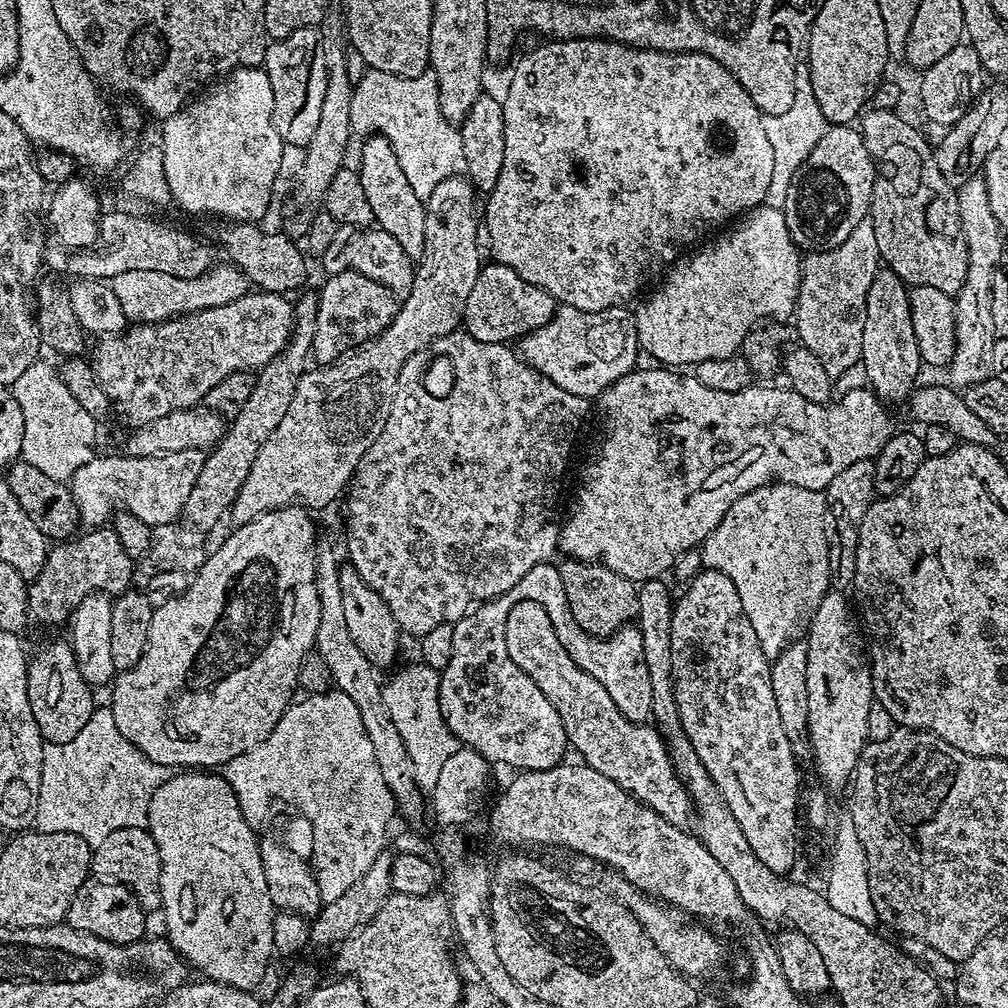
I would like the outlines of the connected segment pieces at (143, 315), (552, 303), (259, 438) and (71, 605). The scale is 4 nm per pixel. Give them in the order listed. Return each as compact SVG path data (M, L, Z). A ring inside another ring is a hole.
M231 262L219 264L217 263L209 268L203 276L198 276L193 280L178 276L169 278L163 274L125 274L115 277L114 287L122 310L125 314L130 313L133 321L159 322L165 319L169 313L183 314L194 312L198 308L213 308L219 304L236 300L239 296L245 296L250 290L248 277ZM164 292L168 295L168 304L164 301Z
M488 262L481 267L478 282L470 289L470 298L466 298L462 328L478 338L478 342L508 344L538 326L546 326L557 307L556 299L549 292L526 282L526 278L510 270L510 266Z
M315 295L304 296L300 301L295 301L292 336L288 345L256 372L250 398L246 398L246 402L235 409L236 417L230 420L224 437L205 455L204 465L186 498L182 513L183 519L197 533L208 534L223 516L225 519L229 515L238 490L242 490L242 482L246 482L246 474L250 474L254 458L258 458L258 450L262 450L262 442L266 442L266 438L270 438L270 434L278 430L278 422L286 418L286 410L290 410L294 390L298 390L298 382L310 368L317 314L318 300Z
M96 526L85 536L79 536L53 543L42 570L31 577L28 611L35 623L37 620L40 624L67 625L82 598L104 589L112 594L129 591L131 584L128 583L134 580L134 561L126 552L126 546L122 546L122 538L118 538L115 527Z

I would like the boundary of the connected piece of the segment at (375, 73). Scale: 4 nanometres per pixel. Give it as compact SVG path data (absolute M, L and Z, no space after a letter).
M374 68L365 71L364 77L355 84L350 102L350 122L353 129L365 128L365 133L379 134L388 139L390 146L394 146L394 154L398 154L398 166L402 166L402 174L406 174L414 194L418 194L418 198L423 201L427 201L429 194L440 182L465 171L460 129L443 116L439 94L440 86L435 75L395 76Z

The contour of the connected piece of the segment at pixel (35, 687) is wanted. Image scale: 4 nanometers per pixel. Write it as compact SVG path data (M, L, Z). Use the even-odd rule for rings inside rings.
M67 643L46 649L37 660L28 660L28 692L38 730L50 744L70 742L70 738L90 722L98 707L98 700L92 697L93 685L86 683L77 670L76 655Z

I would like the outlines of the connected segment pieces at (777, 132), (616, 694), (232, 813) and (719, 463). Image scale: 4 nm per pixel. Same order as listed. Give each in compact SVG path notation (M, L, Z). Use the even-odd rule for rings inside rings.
M807 78L801 79L794 90L794 103L790 110L786 110L786 114L764 116L764 125L766 138L770 138L770 147L774 149L774 175L770 178L770 190L766 190L764 204L770 208L783 209L792 179L806 162L810 150L818 146L818 138L822 138L826 127L822 110L818 110L818 98L814 98L812 83Z
M545 562L534 566L523 578L518 578L506 594L495 596L493 600L483 601L471 612L452 625L454 630L454 650L450 657L450 663L444 667L440 675L440 706L442 718L445 719L449 730L459 739L461 745L473 748L478 754L488 760L489 764L496 766L497 763L505 764L511 770L546 770L565 759L564 751L569 751L568 729L564 726L564 719L558 714L538 690L534 678L525 674L518 662L510 658L510 650L506 650L506 618L514 606L523 600L538 600L540 605L550 614L550 622L566 650L572 658L584 670L589 672L602 686L606 686L606 694L614 698L618 710L627 720L636 724L643 724L652 714L652 691L650 690L650 674L646 666L646 658L642 654L642 634L639 627L625 626L612 636L591 636L570 614L570 602L566 602L566 590L562 590L562 578L559 567L555 563Z
M184 770L181 776L169 775L164 785L152 796L151 806L148 812L148 823L146 825L151 832L154 842L160 851L162 870L160 871L160 903L162 913L164 912L164 924L168 927L166 938L176 948L176 953L184 957L185 961L193 969L201 973L201 977L209 980L218 980L222 984L228 984L231 988L243 988L245 990L255 989L255 984L264 976L268 968L268 959L273 959L274 930L272 929L272 917L274 909L270 890L266 886L266 870L262 870L262 858L260 857L260 841L258 832L248 819L242 814L242 806L234 794L234 790L228 785L223 775L212 770Z
M668 366L652 367L656 368L637 367L600 393L598 403L600 403L600 412L604 415L604 441L600 444L600 453L597 454L596 461L586 465L584 473L580 476L580 485L577 486L576 497L572 500L572 509L569 510L565 520L563 517L560 524L558 545L559 551L565 552L563 554L565 557L573 560L597 561L633 582L661 579L665 575L663 572L670 571L683 552L688 552L691 548L699 549L706 537L718 526L718 522L722 522L726 510L730 510L730 506L738 502L738 498L750 494L750 490L766 488L770 484L779 482L802 486L815 492L824 492L830 486L830 482L834 482L834 478L838 478L838 474L846 470L846 466L854 466L854 462L863 460L875 461L882 446L886 446L886 442L894 434L892 416L887 412L889 409L885 401L879 400L875 392L867 386L850 389L841 400L836 398L826 404L815 404L802 398L802 394L793 392L787 386L781 388L753 386L746 390L738 390L734 394L726 394L710 390L710 386L702 386L702 382L698 382L695 375L683 376L680 373L683 371L673 370Z

